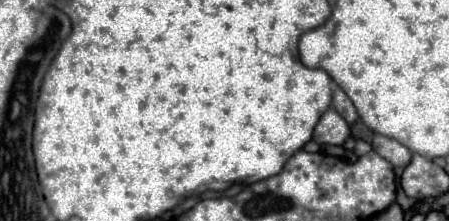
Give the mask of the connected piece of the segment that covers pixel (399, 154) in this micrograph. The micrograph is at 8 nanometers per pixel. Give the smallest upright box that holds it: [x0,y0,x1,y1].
[371,135,413,169]

